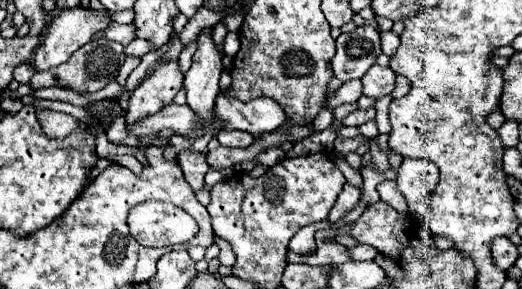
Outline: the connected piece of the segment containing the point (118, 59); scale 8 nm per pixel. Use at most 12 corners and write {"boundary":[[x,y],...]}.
{"boundary":[[100,37],[34,73],[34,89],[94,93],[118,77],[124,45]]}

